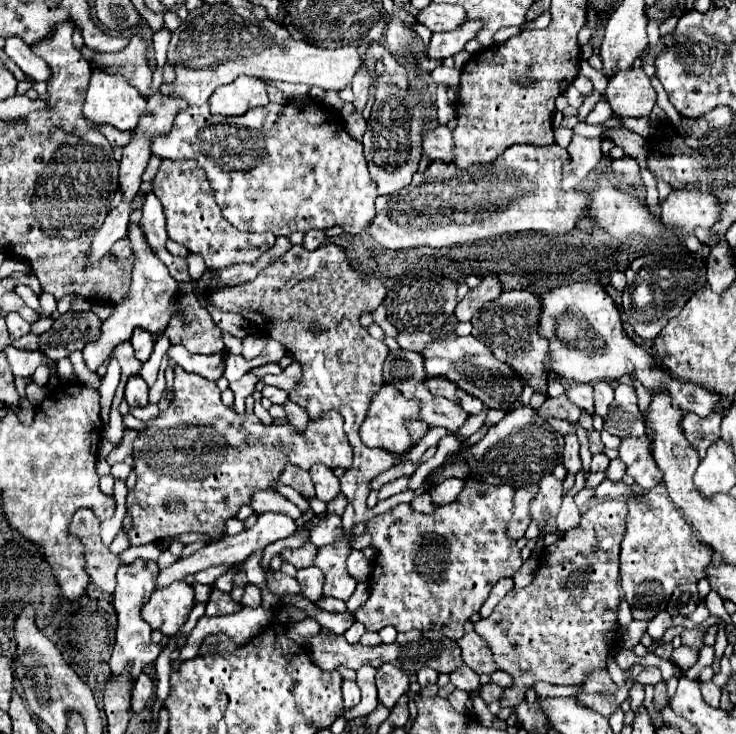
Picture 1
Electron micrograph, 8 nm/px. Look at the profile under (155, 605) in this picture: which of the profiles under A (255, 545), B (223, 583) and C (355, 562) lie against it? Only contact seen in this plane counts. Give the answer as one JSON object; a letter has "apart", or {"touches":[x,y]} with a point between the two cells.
{"A":{"touches":[169,585]},"B":"apart","C":"apart"}

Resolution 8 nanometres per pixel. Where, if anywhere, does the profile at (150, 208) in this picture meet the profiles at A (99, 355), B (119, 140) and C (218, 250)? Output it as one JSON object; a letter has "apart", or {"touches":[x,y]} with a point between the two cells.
{"A":{"touches":[143,233]},"B":"apart","C":{"touches":[163,212]}}

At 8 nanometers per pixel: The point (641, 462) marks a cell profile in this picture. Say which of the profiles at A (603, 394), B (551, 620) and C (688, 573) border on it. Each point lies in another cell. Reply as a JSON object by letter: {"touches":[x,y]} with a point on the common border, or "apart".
{"A":"apart","B":"apart","C":{"touches":[653,487]}}

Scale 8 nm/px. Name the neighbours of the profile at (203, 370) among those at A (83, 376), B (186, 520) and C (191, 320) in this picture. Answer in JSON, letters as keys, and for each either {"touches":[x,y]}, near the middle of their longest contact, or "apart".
{"A":"apart","B":{"touches":[194,373]},"C":{"touches":[194,352]}}

